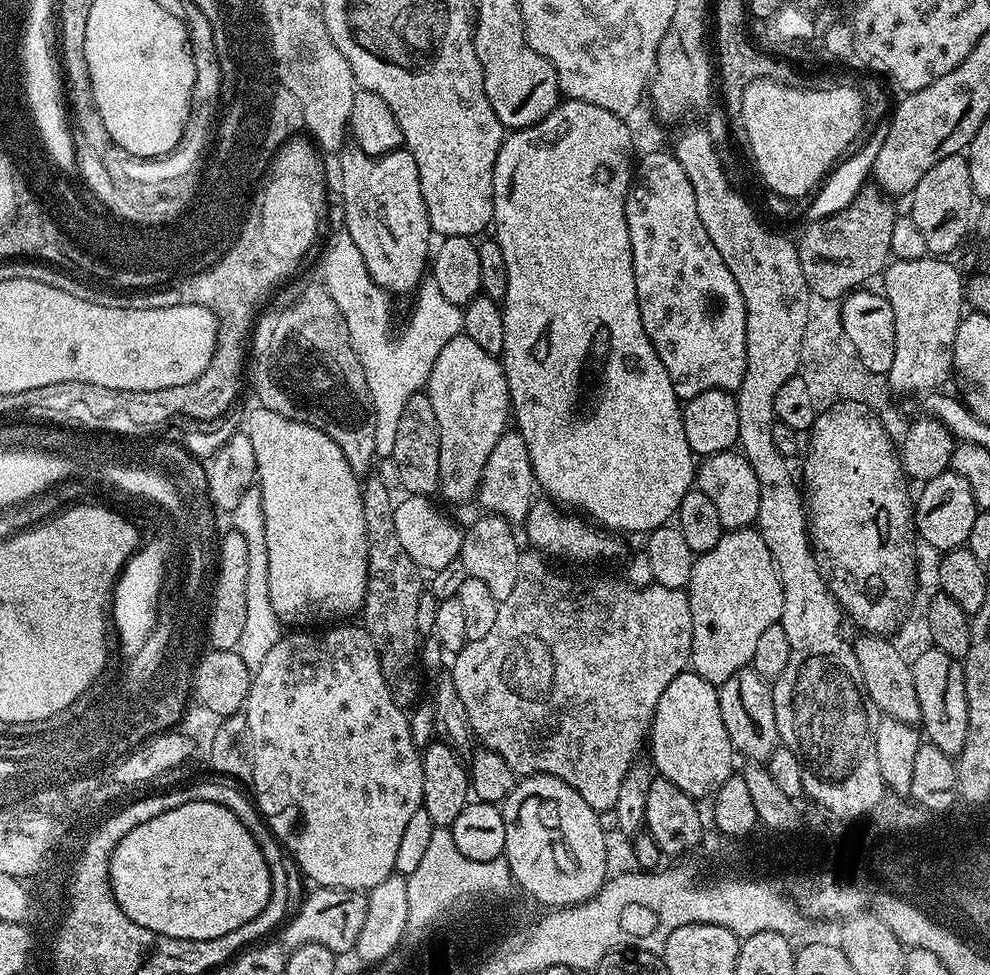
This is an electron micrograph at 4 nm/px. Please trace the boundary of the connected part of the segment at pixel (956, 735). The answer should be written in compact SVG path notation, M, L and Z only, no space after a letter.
M928 646L911 661L911 666L914 690L918 690L920 724L927 743L938 746L938 750L950 757L959 756L962 745L966 742L966 686L963 663L935 646Z

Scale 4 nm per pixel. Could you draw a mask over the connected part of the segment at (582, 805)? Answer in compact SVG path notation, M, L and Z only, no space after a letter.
M526 776L517 779L514 790L510 790L510 794L504 800L502 811L506 822L506 846L504 847L503 857L509 862L509 870L512 871L513 881L517 885L521 884L522 887L520 888L532 900L534 898L540 904L549 904L552 910L563 910L573 904L582 904L585 900L592 898L600 890L605 880L608 879L606 844L604 842L606 828L600 825L601 813L596 812L590 806L586 806L586 802L582 802L582 794L578 794L578 790L566 786L566 782L562 782L553 776Z

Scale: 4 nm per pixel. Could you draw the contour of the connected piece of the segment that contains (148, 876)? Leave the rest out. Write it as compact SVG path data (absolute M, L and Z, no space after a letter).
M201 800L174 806L158 814L156 818L150 818L150 822L142 822L142 826L134 826L134 830L130 830L130 834L126 834L112 850L108 861L108 879L112 886L112 897L116 899L118 906L126 914L126 918L130 918L130 922L138 922L138 926L146 926L146 930L150 930L160 938L190 940L220 938L224 934L229 934L230 931L237 930L251 919L256 919L272 897L272 875L266 858L262 850L258 850L258 842L254 842L250 830L246 830L246 826L242 826L240 819L230 810L226 810L226 806L218 806L214 802L202 802Z

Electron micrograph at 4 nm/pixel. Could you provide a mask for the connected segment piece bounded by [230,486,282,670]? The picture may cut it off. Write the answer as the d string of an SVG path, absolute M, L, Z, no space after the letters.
M253 486L246 494L242 494L242 502L234 506L230 520L232 520L231 527L234 531L246 538L246 622L241 636L238 637L235 650L246 666L255 670L262 662L262 658L270 654L274 642L278 642L282 635L282 621L278 618L278 614L274 614L274 606L270 606L266 522L259 487Z

